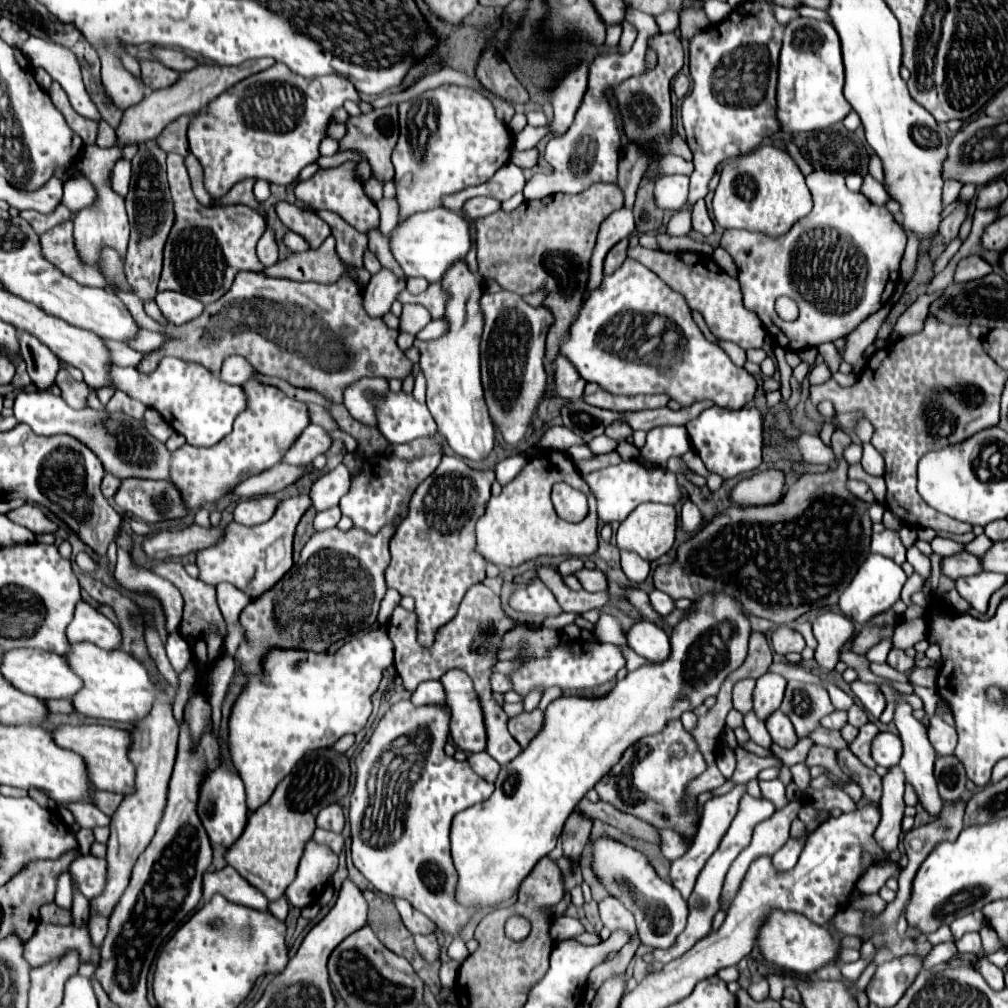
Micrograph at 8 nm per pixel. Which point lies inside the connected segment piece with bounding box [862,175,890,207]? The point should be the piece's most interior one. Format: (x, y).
(872, 189)

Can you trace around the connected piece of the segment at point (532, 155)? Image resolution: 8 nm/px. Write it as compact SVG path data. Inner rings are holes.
M536 149L522 151L522 153L514 151L514 153L512 153L512 163L518 165L520 169L526 169L526 167L528 167L528 161L538 161L538 155L540 155L540 153L538 153Z

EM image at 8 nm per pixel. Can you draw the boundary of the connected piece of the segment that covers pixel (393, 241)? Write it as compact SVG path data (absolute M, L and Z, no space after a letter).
M446 207L416 213L394 229L390 235L390 247L406 277L424 277L428 281L438 281L454 263L464 261L472 249L470 223Z

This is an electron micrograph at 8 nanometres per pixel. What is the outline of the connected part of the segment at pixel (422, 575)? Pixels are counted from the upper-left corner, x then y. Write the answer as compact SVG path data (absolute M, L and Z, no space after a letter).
M444 455L438 469L422 485L418 485L410 501L410 513L406 521L398 525L390 541L392 559L386 569L386 583L400 595L410 595L416 601L414 613L417 617L418 641L424 647L432 647L436 629L444 627L444 623L454 619L466 589L474 583L482 583L486 577L484 561L474 553L474 525L486 509L492 481L494 471L474 471L460 457Z

